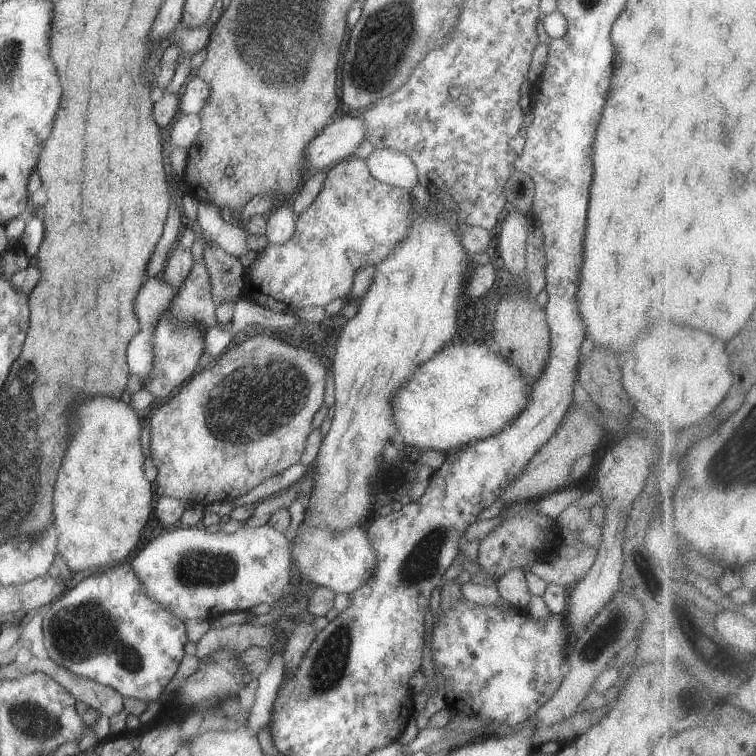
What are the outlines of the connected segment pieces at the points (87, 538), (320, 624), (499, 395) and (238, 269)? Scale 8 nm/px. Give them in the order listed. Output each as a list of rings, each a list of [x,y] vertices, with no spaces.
[[[94,398],[94,400],[88,400],[82,404],[80,412],[78,412],[78,406],[76,406],[76,416],[82,416],[80,418],[80,428],[78,428],[78,434],[76,438],[70,440],[70,448],[66,452],[66,458],[63,457],[62,464],[59,468],[57,481],[55,484],[55,490],[53,492],[53,518],[56,528],[58,528],[58,542],[57,550],[58,554],[66,560],[68,568],[72,572],[78,572],[79,576],[86,574],[101,572],[108,568],[118,566],[122,562],[128,562],[130,558],[130,552],[138,546],[138,540],[140,540],[140,530],[146,526],[146,522],[150,520],[150,514],[152,514],[152,500],[154,500],[154,494],[152,494],[152,484],[146,478],[144,472],[144,455],[142,454],[142,447],[140,446],[140,434],[143,429],[140,427],[140,420],[138,419],[137,411],[130,405],[126,404],[121,398]]]
[[[317,617],[312,624],[306,623],[305,621],[296,623],[296,626],[294,626],[294,632],[290,632],[288,644],[286,644],[286,648],[283,650],[283,680],[290,680],[290,676],[294,676],[296,668],[298,668],[300,662],[302,662],[302,657],[306,656],[310,644],[312,644],[312,641],[316,638],[316,633],[320,632],[328,623],[329,621],[327,618]]]
[[[483,342],[444,344],[444,348],[435,352],[394,394],[392,420],[398,434],[402,436],[400,442],[423,450],[432,449],[451,454],[472,443],[496,436],[507,424],[512,424],[526,408],[532,386],[526,376],[522,376],[522,372],[510,364],[507,357],[490,351]]]
[[[207,244],[203,263],[210,276],[210,294],[216,306],[236,302],[244,293],[244,266],[238,257],[224,252],[220,247]]]

